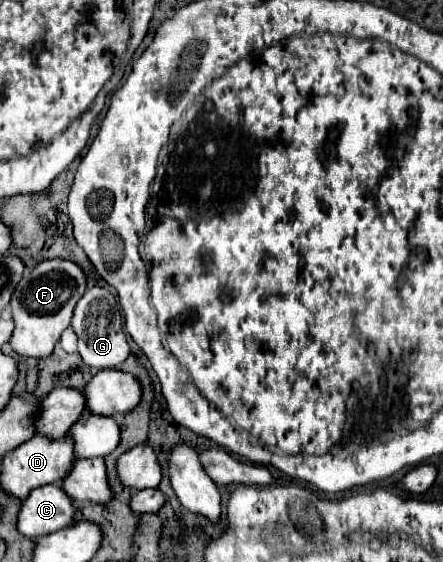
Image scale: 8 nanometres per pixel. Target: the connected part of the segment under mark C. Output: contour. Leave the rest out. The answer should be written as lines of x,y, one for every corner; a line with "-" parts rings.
44,485
32,489
30,495
22,501
16,527
22,535
38,539
68,527
72,523
74,511
76,507
68,503
68,495
60,491
60,485

